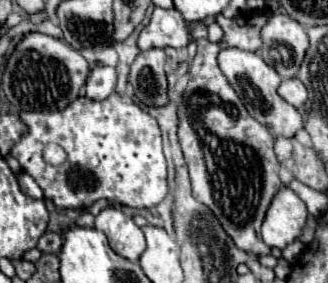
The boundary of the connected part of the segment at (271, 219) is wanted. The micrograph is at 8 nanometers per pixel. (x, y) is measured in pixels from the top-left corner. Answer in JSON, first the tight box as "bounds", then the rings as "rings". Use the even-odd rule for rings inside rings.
{"bounds":[262,187,306,249],"rings":[[[282,187],[266,213],[266,219],[262,223],[262,239],[268,247],[284,249],[292,241],[296,241],[302,233],[302,227],[306,223],[306,205],[304,201],[290,191],[288,187]]]}

